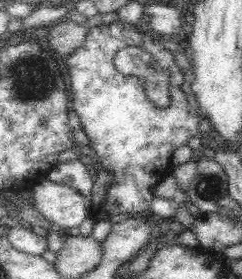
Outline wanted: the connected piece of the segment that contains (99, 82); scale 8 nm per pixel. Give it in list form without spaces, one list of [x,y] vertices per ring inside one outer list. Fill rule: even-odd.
[[[120,18],[109,24],[96,24],[91,27],[86,34],[86,39],[79,48],[75,48],[66,56],[69,65],[69,76],[71,76],[71,99],[73,99],[73,108],[81,124],[83,132],[91,141],[91,148],[95,152],[96,160],[88,160],[89,164],[95,166],[97,170],[111,170],[115,172],[113,185],[107,190],[105,198],[105,209],[108,214],[127,213],[128,216],[146,215],[154,199],[153,190],[161,177],[168,175],[169,158],[172,158],[173,150],[181,146],[186,146],[188,140],[193,137],[201,137],[200,121],[201,112],[199,112],[193,103],[190,95],[182,90],[185,73],[180,70],[176,64],[174,54],[163,47],[159,41],[154,40],[151,35],[139,31],[137,27],[130,24],[124,24]],[[128,46],[147,49],[152,55],[152,65],[157,68],[164,68],[171,71],[171,106],[169,108],[157,108],[149,98],[145,96],[142,83],[133,76],[126,76],[117,71],[114,66],[114,58],[118,51]]]

